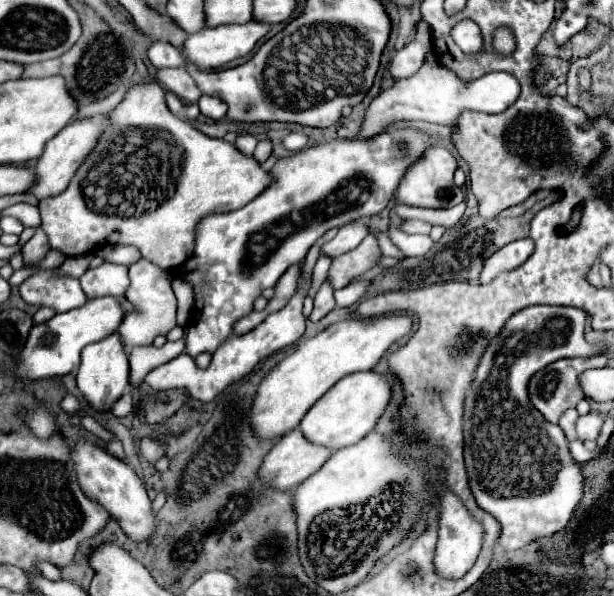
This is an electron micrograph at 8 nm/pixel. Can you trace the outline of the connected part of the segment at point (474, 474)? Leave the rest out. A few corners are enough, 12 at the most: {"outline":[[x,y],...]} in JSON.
{"outline":[[530,306],[490,342],[464,406],[476,504],[518,550],[562,530],[582,472],[528,398],[592,356],[586,310]]}

